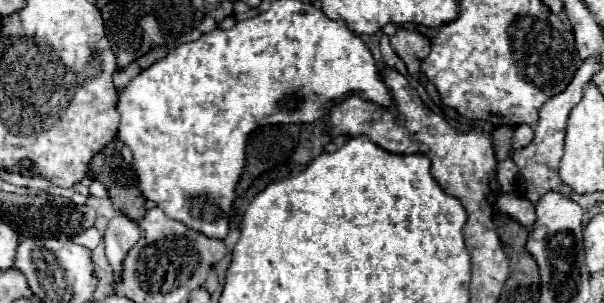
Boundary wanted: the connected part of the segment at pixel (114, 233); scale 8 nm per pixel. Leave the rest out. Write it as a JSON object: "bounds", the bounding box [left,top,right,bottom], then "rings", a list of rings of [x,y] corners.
{"bounds":[105,214,139,282],"rings":[[[117,214],[107,230],[105,230],[105,254],[107,260],[113,268],[113,278],[119,282],[121,280],[121,272],[123,272],[123,260],[127,256],[127,252],[135,246],[135,242],[139,240],[139,226],[129,220],[123,214]]]}

